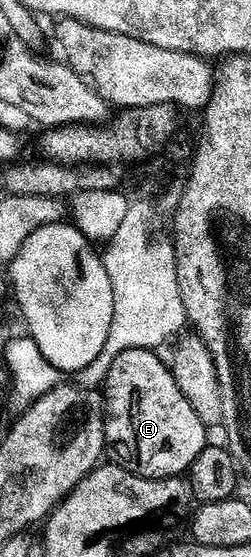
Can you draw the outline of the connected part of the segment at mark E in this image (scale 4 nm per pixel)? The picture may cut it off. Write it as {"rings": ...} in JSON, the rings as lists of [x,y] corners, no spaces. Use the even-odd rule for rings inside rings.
{"rings":[[[129,350],[125,354],[112,359],[109,370],[109,390],[107,389],[108,411],[112,417],[107,422],[107,438],[117,449],[117,454],[128,469],[134,471],[139,478],[168,480],[185,473],[197,461],[205,447],[210,445],[211,438],[205,429],[207,423],[202,411],[191,404],[191,400],[179,388],[172,369],[160,358],[157,350]]]}

